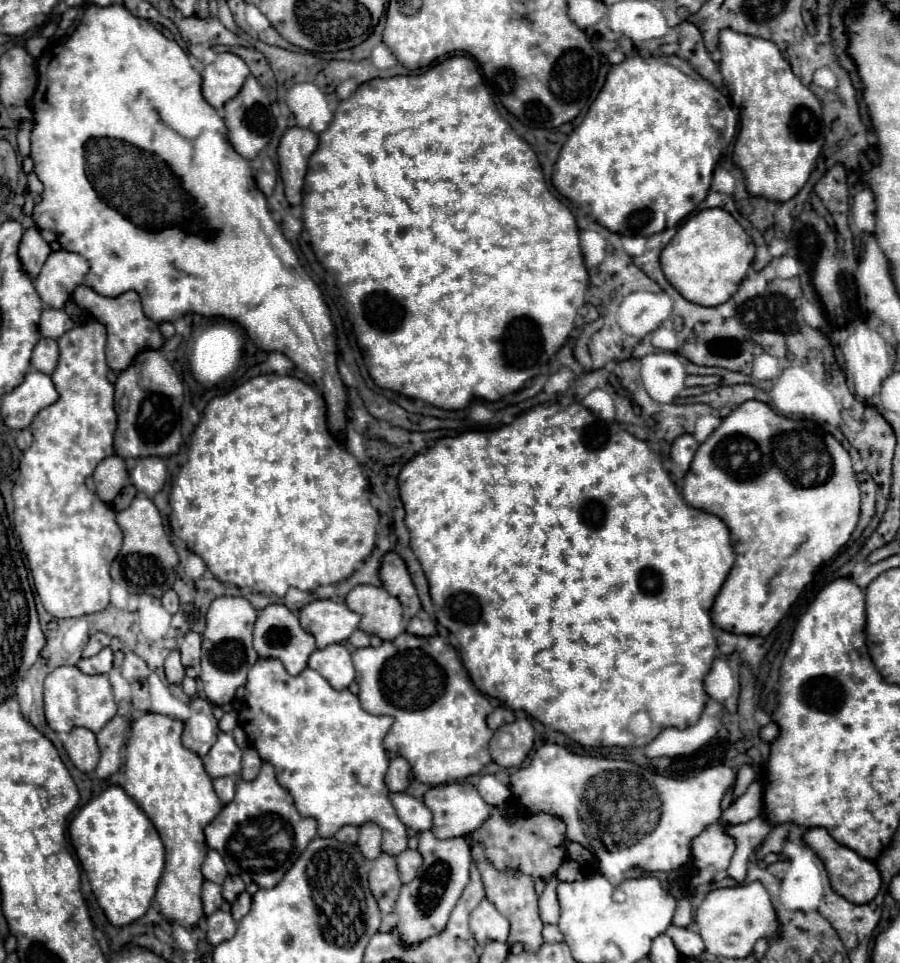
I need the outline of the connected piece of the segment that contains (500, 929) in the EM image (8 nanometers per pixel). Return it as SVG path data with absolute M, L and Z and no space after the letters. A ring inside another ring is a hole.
M483 899L471 913L471 931L479 945L489 941L507 941L509 921L495 909L489 899Z

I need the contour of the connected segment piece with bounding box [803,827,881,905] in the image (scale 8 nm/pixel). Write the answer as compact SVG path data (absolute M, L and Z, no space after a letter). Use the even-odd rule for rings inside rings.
M813 827L813 829L805 831L803 841L821 857L821 861L825 863L825 869L829 873L831 885L841 897L845 897L847 901L851 901L855 905L865 905L867 901L873 901L873 897L877 895L877 891L881 887L881 875L873 861L867 861L865 857L859 857L853 849L839 845L823 827Z

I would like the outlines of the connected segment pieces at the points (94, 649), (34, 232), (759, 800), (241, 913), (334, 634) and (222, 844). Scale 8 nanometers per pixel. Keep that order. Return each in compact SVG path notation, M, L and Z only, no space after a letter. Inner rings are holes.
M93 633L91 635L91 639L89 639L89 643L87 643L87 647L85 647L85 651L83 651L83 657L93 657L93 655L97 655L103 647L107 647L111 643L111 637L107 635L107 633Z
M35 225L29 227L21 239L21 245L19 245L19 259L23 263L23 269L31 277L37 277L49 255L51 255L51 247L41 237L41 231Z
M753 781L745 792L743 797L739 797L729 809L725 809L719 817L721 825L727 823L737 823L737 821L749 821L753 817L760 815L763 809L763 786L759 781Z
M243 891L243 893L237 897L237 901L233 903L231 915L235 917L235 921L239 921L239 919L243 919L243 917L249 913L249 909L251 909L251 895L249 895L247 891Z
M319 599L305 605L299 611L299 621L307 633L311 633L317 641L317 647L323 649L331 643L341 643L351 637L351 633L359 627L361 617L347 609L345 603L337 603L331 599Z
M263 763L255 781L243 781L237 777L237 791L231 803L223 807L223 811L205 827L207 845L221 853L225 865L229 867L231 875L241 875L245 881L255 881L259 887L275 887L287 869L297 861L303 849L309 845L311 839L317 835L317 823L313 819L301 817L293 805L293 797L283 789L275 779L275 769L269 763Z

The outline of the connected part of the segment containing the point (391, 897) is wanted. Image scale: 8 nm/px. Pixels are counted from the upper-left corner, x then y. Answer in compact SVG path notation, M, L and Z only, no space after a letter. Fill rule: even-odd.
M381 853L373 861L373 867L369 871L369 889L383 913L395 911L395 901L401 889L395 857L391 857L389 853Z

